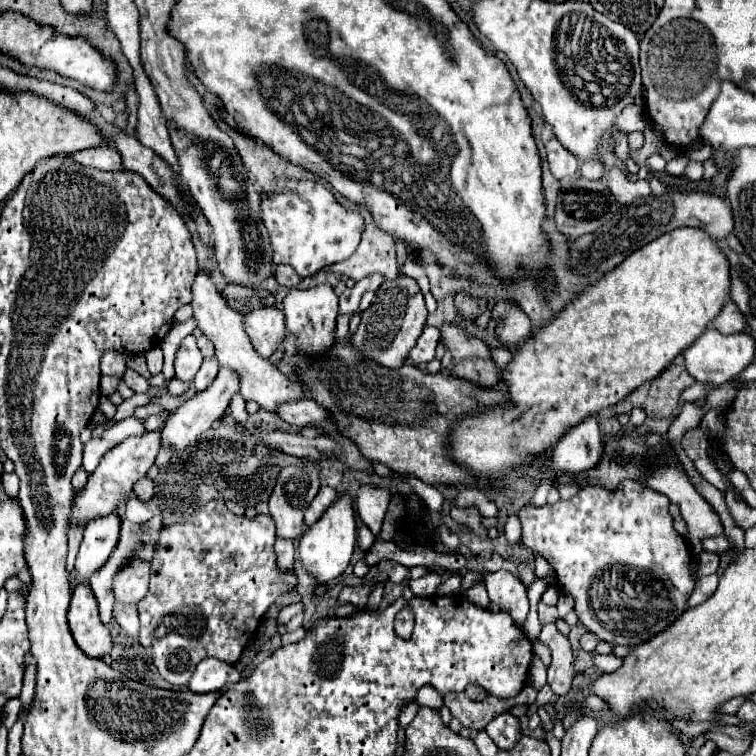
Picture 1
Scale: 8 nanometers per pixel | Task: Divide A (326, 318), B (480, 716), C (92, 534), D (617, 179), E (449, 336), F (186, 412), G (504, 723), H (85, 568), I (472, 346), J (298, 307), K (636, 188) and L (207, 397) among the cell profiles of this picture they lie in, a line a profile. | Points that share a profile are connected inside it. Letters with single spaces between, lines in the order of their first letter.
A J
B
C H
D K
E I
F L
G

